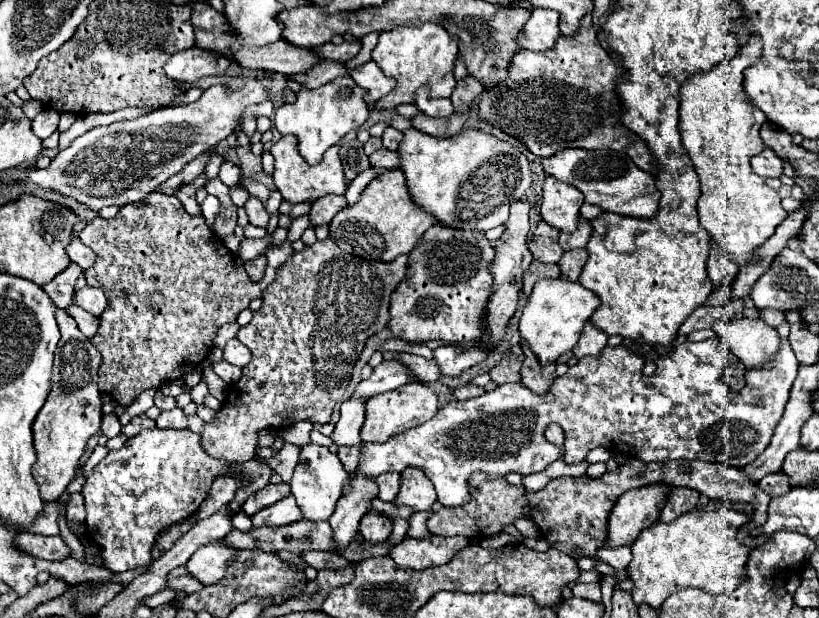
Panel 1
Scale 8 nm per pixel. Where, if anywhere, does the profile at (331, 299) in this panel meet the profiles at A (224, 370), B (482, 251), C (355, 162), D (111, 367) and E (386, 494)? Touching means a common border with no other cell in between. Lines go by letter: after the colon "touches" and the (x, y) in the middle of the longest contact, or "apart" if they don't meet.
A: touches (238, 378)
B: touches (394, 290)
C: apart
D: touches (275, 275)
E: apart

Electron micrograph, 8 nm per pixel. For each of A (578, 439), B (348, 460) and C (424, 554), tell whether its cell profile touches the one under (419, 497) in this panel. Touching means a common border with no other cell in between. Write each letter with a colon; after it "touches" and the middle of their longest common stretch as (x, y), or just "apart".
A: touches (426, 475)
B: apart
C: apart

